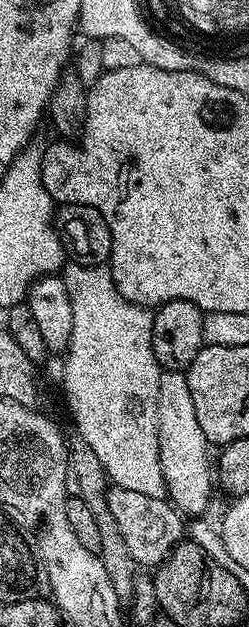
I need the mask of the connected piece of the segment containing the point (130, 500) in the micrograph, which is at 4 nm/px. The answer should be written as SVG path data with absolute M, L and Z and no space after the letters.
M114 486L108 489L107 503L131 558L142 567L145 565L155 568L162 565L171 554L171 549L184 539L184 517L168 499L146 496L141 492Z

